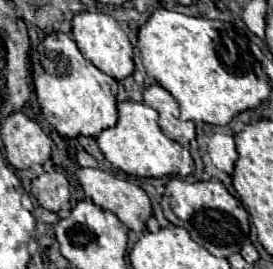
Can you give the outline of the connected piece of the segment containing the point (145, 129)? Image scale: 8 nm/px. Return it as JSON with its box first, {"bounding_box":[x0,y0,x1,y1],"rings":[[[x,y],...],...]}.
{"bounding_box":[96,100,194,178],"rings":[[[132,100],[118,102],[116,126],[102,130],[96,142],[104,158],[126,174],[134,174],[140,178],[162,178],[162,176],[184,178],[194,172],[194,160],[190,152],[162,134],[162,130],[158,128],[158,112],[142,102],[132,102]]]}

